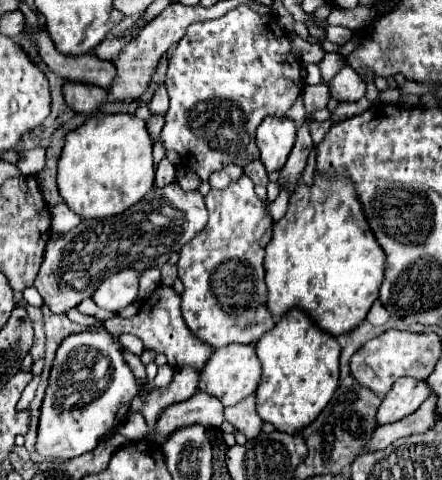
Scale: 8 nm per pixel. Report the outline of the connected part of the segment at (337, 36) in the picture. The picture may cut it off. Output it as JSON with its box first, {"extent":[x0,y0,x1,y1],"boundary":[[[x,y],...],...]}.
{"extent":[325,25,353,45],"boundary":[[[329,25],[325,29],[325,39],[331,41],[331,43],[339,43],[339,45],[345,45],[351,39],[351,35],[353,35],[353,31],[345,29],[345,27],[333,27],[333,25]]]}

